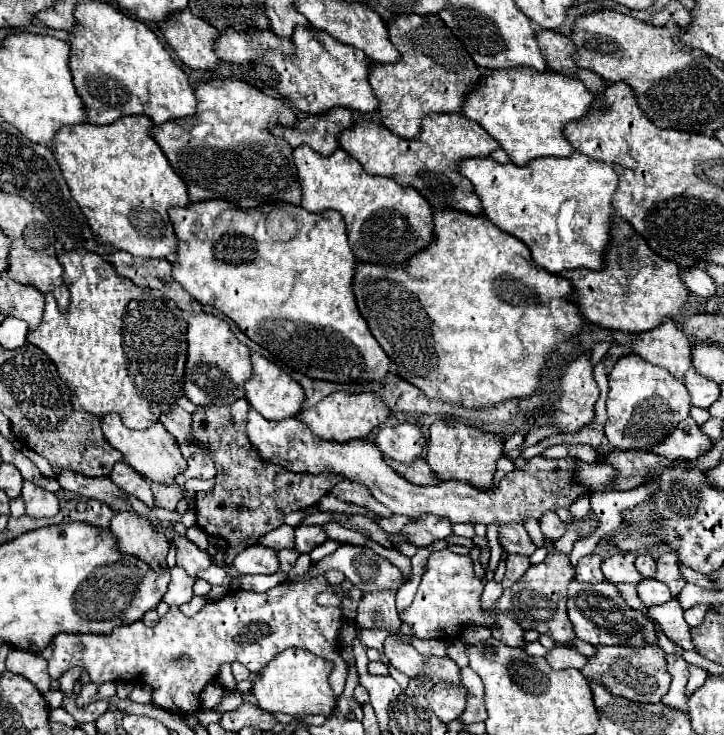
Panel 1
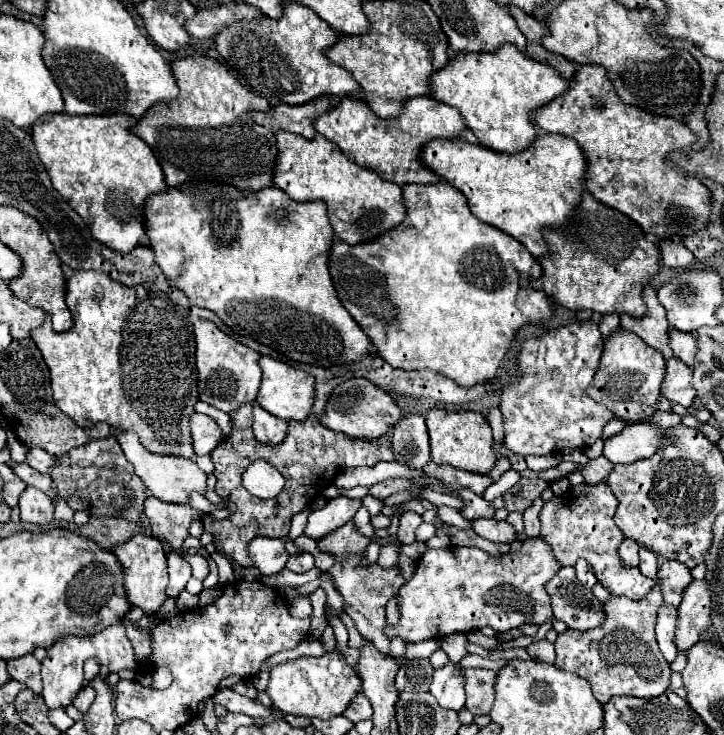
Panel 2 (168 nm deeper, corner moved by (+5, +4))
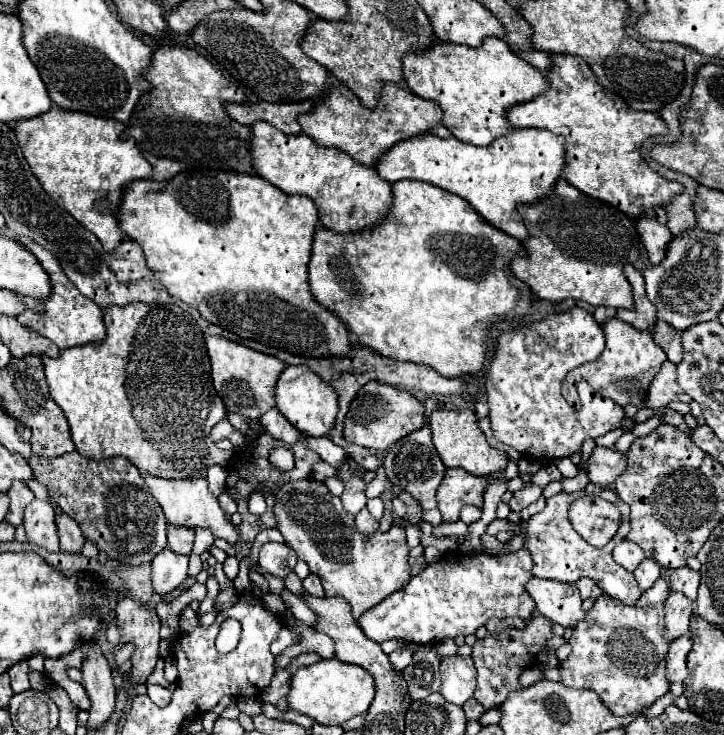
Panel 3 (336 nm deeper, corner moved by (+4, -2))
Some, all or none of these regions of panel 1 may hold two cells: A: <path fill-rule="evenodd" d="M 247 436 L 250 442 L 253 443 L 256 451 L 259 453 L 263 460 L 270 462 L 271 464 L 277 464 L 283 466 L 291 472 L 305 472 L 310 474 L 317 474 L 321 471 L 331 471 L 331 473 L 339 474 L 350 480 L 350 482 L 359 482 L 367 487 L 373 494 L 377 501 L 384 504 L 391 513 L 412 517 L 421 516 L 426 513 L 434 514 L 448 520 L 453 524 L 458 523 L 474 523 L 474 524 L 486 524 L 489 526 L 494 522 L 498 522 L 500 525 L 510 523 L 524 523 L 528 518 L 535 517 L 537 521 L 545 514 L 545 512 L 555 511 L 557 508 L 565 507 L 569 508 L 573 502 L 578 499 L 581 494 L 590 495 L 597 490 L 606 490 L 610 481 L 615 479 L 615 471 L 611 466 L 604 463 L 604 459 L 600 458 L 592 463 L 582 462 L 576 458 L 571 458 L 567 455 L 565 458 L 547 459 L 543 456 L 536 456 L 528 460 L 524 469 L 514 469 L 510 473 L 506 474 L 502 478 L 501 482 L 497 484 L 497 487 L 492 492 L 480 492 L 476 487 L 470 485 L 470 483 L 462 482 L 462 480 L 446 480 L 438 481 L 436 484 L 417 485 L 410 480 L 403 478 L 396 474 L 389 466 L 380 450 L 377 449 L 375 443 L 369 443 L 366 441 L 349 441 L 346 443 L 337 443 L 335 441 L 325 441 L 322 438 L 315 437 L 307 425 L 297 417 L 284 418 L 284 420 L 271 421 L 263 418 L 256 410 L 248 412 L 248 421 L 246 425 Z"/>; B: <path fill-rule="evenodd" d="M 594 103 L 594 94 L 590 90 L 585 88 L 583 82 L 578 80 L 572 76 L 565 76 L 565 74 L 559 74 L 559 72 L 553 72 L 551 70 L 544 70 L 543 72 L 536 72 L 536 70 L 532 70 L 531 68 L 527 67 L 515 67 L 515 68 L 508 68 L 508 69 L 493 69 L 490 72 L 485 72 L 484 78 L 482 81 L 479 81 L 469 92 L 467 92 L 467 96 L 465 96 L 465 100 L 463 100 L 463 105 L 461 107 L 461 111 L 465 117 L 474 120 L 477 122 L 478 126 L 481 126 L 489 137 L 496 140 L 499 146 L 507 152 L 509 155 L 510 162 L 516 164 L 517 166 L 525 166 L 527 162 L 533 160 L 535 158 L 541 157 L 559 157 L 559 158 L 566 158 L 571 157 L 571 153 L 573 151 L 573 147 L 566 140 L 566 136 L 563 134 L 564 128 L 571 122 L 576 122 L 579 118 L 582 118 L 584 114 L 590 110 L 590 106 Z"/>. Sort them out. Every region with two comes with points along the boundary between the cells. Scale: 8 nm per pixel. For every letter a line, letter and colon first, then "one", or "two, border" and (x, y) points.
A: one
B: one

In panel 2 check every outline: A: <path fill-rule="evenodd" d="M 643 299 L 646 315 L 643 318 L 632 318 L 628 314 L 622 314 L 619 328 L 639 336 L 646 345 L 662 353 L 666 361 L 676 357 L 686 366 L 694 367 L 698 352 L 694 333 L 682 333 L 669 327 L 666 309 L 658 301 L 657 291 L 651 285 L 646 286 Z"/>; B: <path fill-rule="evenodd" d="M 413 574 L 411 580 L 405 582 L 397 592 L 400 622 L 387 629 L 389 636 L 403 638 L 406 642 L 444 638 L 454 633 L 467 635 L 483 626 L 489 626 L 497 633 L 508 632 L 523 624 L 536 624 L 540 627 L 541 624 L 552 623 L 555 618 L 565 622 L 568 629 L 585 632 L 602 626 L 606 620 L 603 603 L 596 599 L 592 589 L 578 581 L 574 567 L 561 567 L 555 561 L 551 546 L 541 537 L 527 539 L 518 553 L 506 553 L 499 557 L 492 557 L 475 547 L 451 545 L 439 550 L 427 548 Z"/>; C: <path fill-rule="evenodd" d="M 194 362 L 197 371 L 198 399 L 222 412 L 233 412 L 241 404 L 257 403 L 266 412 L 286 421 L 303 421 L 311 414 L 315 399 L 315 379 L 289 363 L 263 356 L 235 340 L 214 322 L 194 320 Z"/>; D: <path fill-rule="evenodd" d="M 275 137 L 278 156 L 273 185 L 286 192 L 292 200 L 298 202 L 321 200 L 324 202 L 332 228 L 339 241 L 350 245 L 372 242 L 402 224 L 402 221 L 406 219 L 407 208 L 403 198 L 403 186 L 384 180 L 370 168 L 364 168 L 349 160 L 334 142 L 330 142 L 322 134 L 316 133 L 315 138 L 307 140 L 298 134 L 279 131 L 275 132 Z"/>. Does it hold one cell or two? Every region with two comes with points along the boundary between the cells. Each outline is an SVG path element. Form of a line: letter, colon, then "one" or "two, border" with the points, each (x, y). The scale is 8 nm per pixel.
A: two, border (670, 327), (668, 330), (669, 346), (674, 356)
B: two, border (561, 567), (545, 584), (545, 592), (555, 617)
C: two, border (261, 355), (257, 360), (261, 375), (260, 385), (254, 398), (255, 402)
D: one

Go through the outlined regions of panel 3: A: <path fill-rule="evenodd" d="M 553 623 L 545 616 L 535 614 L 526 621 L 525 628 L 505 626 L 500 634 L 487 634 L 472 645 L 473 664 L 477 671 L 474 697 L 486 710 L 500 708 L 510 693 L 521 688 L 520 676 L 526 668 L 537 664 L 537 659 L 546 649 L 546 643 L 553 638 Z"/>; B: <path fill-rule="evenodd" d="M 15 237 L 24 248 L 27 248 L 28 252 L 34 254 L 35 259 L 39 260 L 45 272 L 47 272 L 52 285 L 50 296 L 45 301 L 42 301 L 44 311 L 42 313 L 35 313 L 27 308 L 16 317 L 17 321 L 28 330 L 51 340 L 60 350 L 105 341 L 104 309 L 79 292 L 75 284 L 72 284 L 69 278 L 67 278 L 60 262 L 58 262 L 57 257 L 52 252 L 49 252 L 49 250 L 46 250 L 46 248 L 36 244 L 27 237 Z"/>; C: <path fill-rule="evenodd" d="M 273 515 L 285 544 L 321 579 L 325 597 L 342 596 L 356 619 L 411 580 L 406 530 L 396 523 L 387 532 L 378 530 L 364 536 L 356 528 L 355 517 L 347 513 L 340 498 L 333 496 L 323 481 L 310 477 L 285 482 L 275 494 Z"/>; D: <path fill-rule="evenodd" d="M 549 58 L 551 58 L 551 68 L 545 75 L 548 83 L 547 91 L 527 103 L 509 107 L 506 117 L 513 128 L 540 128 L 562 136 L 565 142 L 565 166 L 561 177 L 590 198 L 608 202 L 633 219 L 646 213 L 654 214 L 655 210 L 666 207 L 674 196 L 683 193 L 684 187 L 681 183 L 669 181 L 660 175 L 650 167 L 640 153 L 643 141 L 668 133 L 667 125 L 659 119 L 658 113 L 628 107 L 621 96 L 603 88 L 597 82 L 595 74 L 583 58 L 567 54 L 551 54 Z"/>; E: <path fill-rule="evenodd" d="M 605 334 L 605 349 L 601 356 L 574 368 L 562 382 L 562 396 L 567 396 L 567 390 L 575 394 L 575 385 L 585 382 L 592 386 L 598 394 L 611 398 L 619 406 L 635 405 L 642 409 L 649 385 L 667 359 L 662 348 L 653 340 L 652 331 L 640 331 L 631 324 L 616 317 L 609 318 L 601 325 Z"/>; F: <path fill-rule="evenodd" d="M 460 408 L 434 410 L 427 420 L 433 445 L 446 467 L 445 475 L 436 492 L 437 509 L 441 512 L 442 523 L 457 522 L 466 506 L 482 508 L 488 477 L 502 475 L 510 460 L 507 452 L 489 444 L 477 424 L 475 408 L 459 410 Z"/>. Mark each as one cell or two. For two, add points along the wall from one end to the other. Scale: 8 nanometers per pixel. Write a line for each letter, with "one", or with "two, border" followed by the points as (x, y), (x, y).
A: one
B: one
C: one
D: one
E: one
F: two, border (446, 468), (463, 467), (474, 475), (484, 475), (487, 477)

